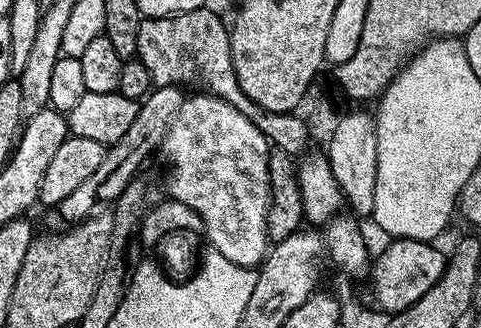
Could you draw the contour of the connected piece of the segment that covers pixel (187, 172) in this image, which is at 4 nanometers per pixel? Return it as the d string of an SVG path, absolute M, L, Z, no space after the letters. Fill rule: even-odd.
M212 95L201 96L205 97L186 96L159 146L159 153L165 156L165 161L169 164L168 196L179 203L187 203L187 207L191 207L191 211L195 211L201 216L203 237L210 241L208 244L212 249L219 251L219 255L231 259L231 263L239 263L239 267L251 269L260 266L261 262L265 260L265 254L271 248L271 242L267 235L267 211L269 210L269 168L267 167L267 159L269 158L271 143L265 138L263 131L259 131L259 127L255 127L255 123L251 123L251 119L247 119L247 115L243 115L243 111L231 107L231 103L227 103L218 97Z

